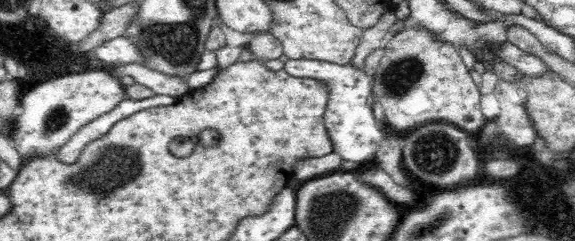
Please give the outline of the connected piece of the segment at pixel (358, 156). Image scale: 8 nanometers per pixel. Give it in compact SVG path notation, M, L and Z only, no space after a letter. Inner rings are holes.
M314 58L288 59L284 62L283 70L295 78L316 78L328 86L330 99L324 114L324 121L334 152L346 161L372 164L385 134L375 122L371 106L372 78L367 76L366 71L361 71L353 65L338 65Z

